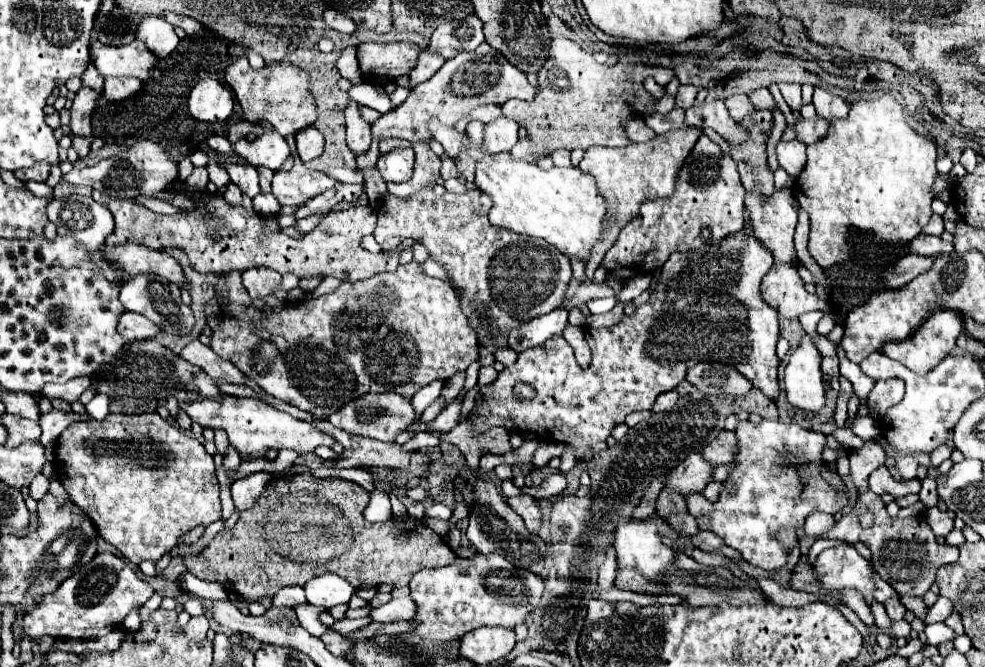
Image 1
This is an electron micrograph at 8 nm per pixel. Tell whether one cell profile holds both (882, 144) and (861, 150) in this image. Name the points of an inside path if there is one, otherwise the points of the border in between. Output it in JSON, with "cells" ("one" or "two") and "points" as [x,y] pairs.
{"cells":"one","points":[[872,152]]}

